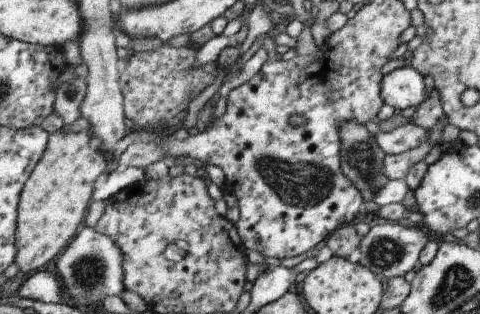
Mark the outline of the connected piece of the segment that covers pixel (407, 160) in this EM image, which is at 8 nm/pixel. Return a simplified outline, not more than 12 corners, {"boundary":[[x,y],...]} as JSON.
{"boundary":[[429,130],[428,140],[399,155],[384,155],[381,169],[387,179],[404,179],[413,162],[440,143],[440,130]]}

